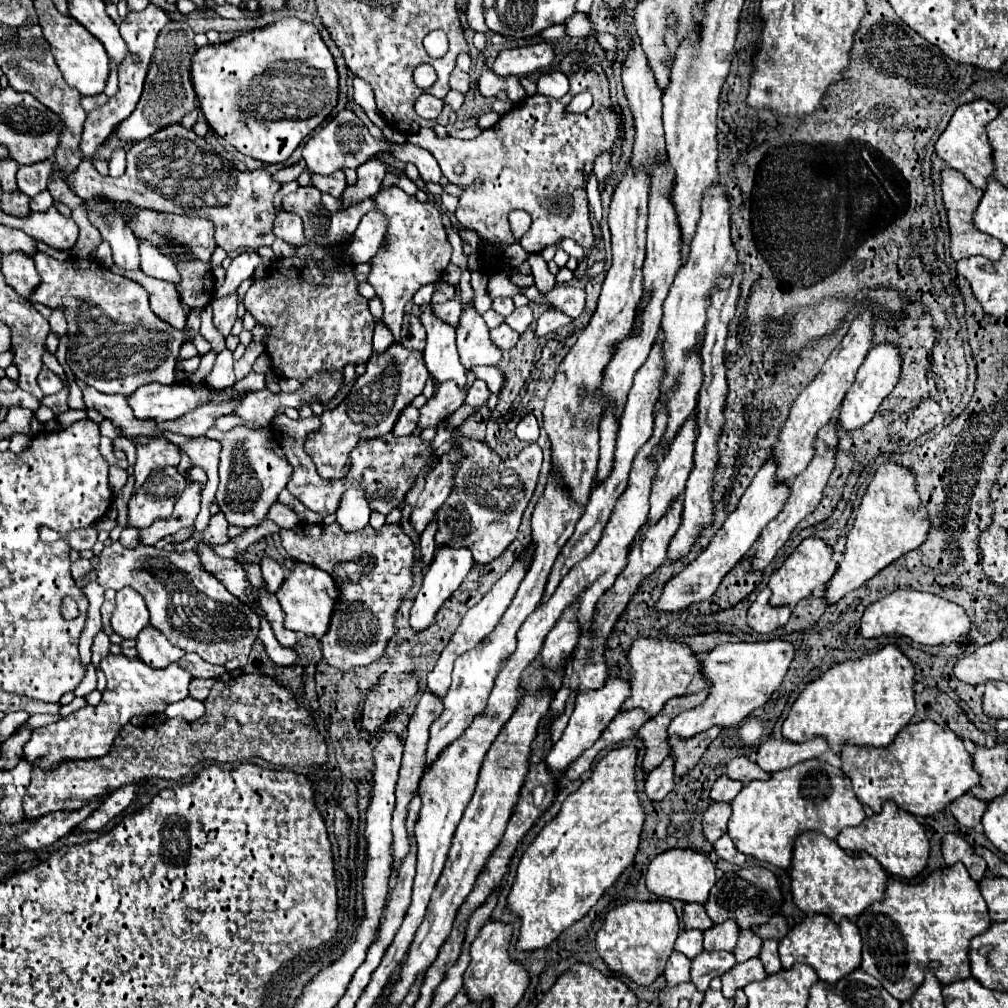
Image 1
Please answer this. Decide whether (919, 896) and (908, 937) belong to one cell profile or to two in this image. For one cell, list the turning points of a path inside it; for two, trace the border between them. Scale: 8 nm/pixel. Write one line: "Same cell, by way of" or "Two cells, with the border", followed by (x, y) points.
Same cell, by way of (922, 916), (917, 925), (910, 939)

